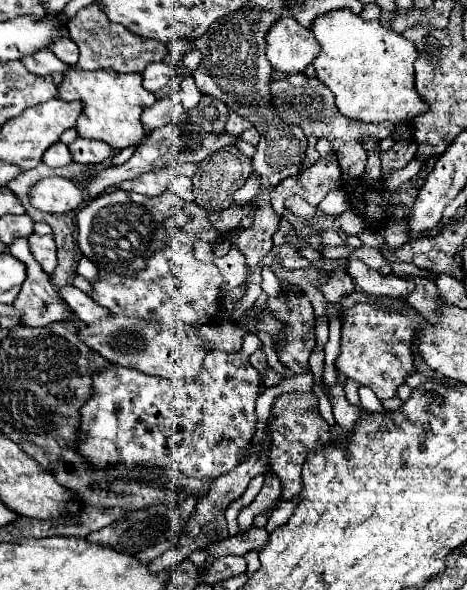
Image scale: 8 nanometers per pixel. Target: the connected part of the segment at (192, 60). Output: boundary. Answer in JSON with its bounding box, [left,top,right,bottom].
[181,49,201,71]

